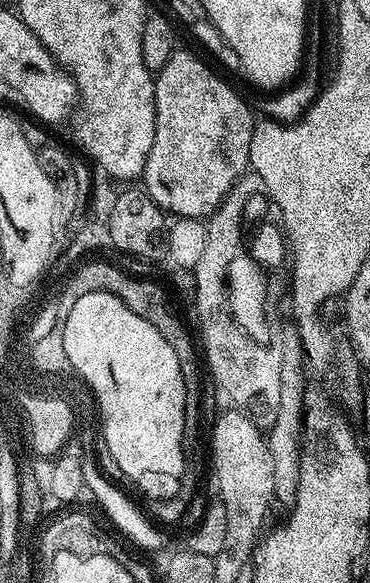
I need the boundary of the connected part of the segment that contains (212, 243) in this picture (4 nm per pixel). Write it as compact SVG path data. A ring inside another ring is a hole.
M255 173L244 175L238 184L231 188L229 195L223 199L221 207L206 221L206 242L203 254L193 269L195 275L195 308L201 322L201 334L207 360L206 369L211 376L219 370L229 370L231 376L243 378L249 374L255 364L263 364L263 352L259 342L250 338L244 329L232 318L228 310L226 295L226 272L229 262L241 251L243 236L243 216L247 206L247 196L253 192L253 186L258 187L259 176Z

